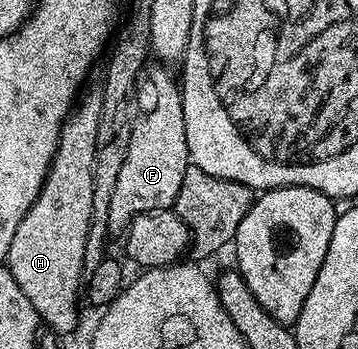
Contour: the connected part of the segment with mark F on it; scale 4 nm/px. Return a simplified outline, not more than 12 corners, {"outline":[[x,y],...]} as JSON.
{"outline":[[137,79],[137,119],[109,204],[122,234],[172,208],[189,164],[180,82]]}

